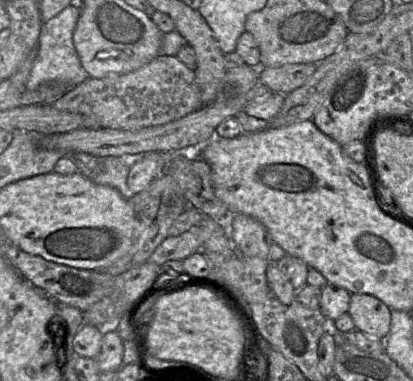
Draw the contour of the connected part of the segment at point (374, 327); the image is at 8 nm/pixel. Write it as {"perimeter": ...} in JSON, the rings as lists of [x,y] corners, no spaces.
{"perimeter":[[[351,294],[349,315],[355,328],[374,339],[382,339],[390,331],[391,309],[369,294]]]}

